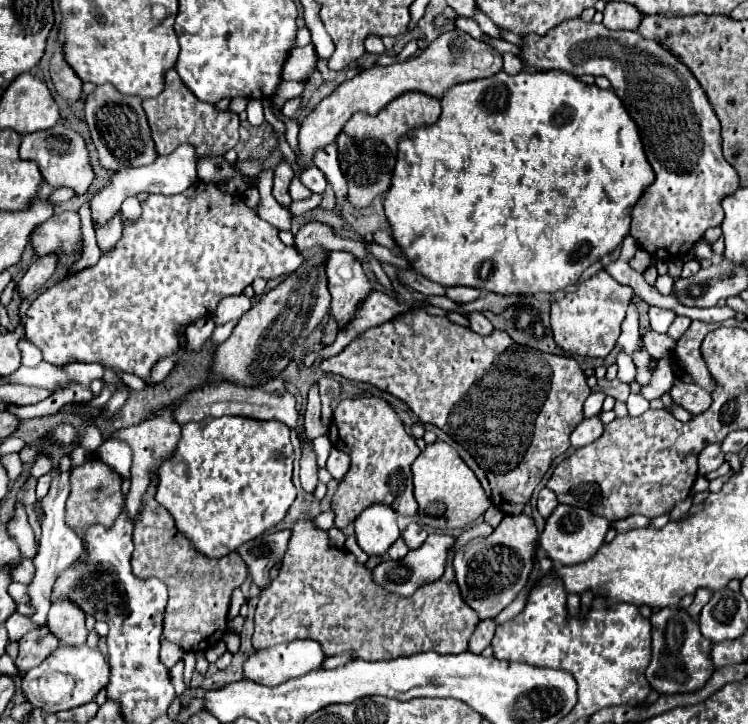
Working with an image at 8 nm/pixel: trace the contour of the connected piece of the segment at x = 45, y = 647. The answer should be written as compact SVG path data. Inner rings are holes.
M40 625L32 631L28 631L20 641L20 655L14 661L20 669L20 673L30 671L32 667L40 665L50 653L54 653L60 645L60 639L48 629L48 625Z

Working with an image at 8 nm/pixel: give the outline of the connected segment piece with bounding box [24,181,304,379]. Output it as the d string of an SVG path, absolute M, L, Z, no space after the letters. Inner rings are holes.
M198 181L194 183L190 189L186 189L180 195L148 195L146 201L142 201L142 215L136 221L126 221L124 223L124 231L122 231L122 239L116 243L114 249L102 253L100 261L94 267L86 267L74 275L68 275L66 279L54 283L50 289L46 289L44 293L38 295L38 299L34 299L26 311L26 319L24 319L24 329L26 329L26 339L28 343L36 345L42 355L44 361L54 363L54 365L64 365L64 363L100 363L106 369L114 369L114 371L122 371L122 373L130 373L136 375L140 379L148 379L152 375L154 365L166 357L172 355L180 349L180 333L182 329L186 329L190 323L214 313L214 309L218 307L220 299L224 297L232 297L232 295L242 295L246 287L252 285L252 281L256 277L264 277L264 279L276 279L280 275L292 273L296 271L300 265L304 263L304 257L296 253L294 247L286 247L280 239L278 239L278 229L268 225L266 221L262 221L254 209L250 209L244 199L240 199L240 195L228 193L224 191L218 183L214 181Z

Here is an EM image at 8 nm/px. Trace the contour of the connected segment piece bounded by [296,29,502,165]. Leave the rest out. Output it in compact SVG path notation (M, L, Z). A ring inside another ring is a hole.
M460 29L444 31L418 57L412 57L412 59L408 59L404 63L394 63L394 65L388 65L388 67L376 65L376 67L364 69L354 79L348 79L348 81L340 83L328 97L324 97L308 113L308 117L300 125L300 135L298 135L300 155L296 155L296 163L312 165L316 151L320 151L326 145L334 143L336 137L342 133L346 121L358 111L364 111L368 115L376 115L390 101L394 101L396 97L400 97L400 95L404 95L408 91L420 91L420 93L426 93L430 97L442 99L442 95L452 85L458 85L458 83L464 83L464 81L492 77L500 69L502 69L502 55L498 51L490 49L486 43L474 39L472 35L468 35L468 33L460 31ZM476 59L492 59L492 67L482 69L482 67L476 65Z

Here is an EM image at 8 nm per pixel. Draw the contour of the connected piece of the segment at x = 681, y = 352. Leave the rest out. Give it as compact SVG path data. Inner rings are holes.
M692 321L688 331L678 339L676 349L674 349L674 359L680 361L684 373L692 377L696 385L712 393L716 389L716 381L710 377L710 371L700 355L700 345L702 339L706 337L708 331L714 331L716 327L730 327L730 321L722 321L720 325L714 323L704 323L704 321Z

